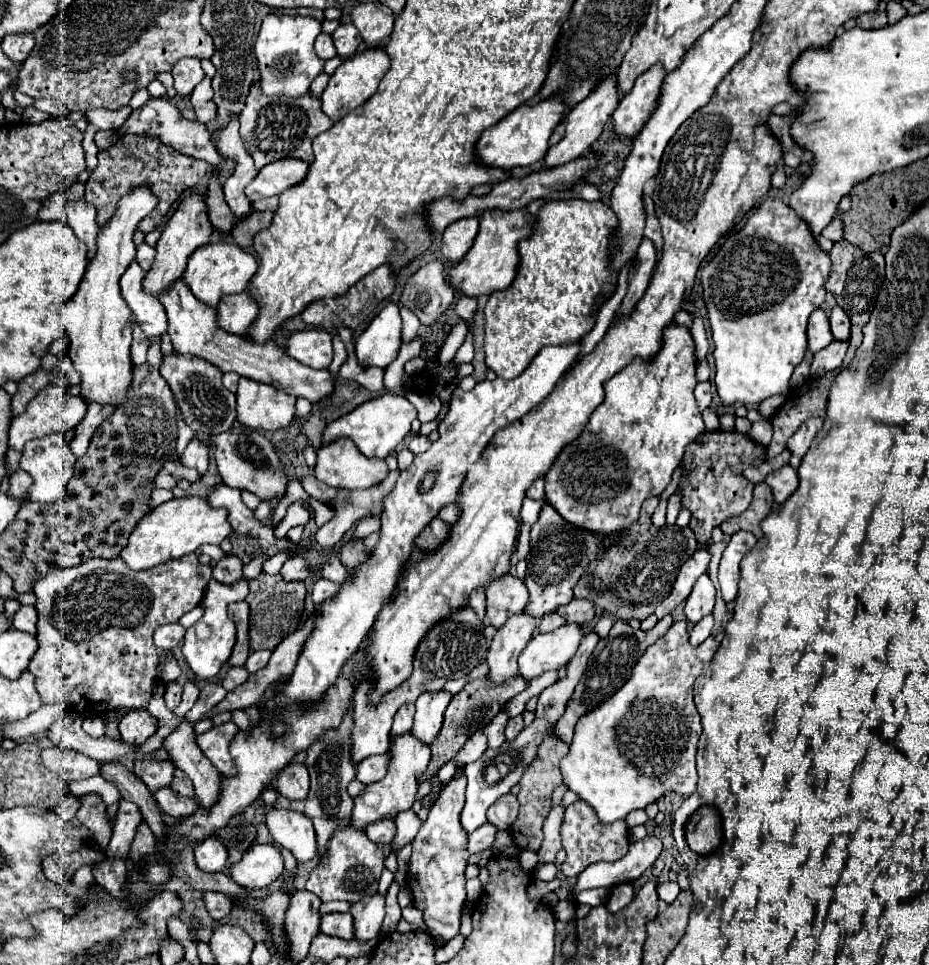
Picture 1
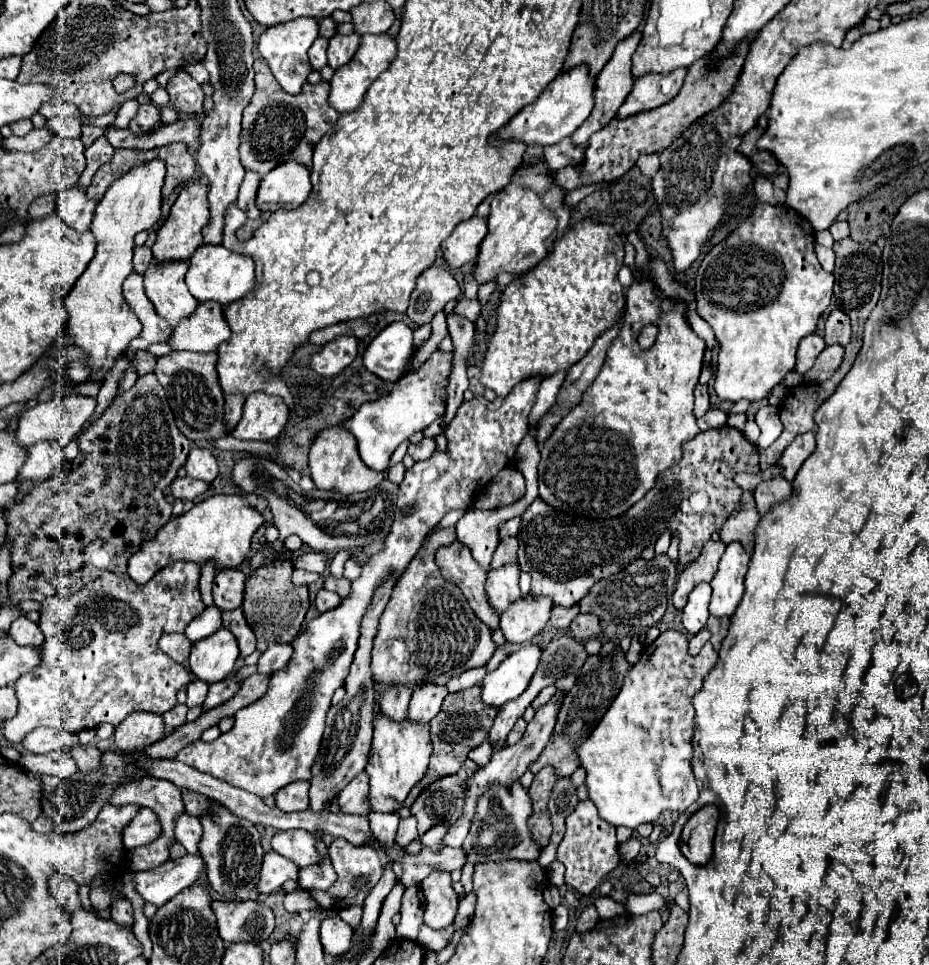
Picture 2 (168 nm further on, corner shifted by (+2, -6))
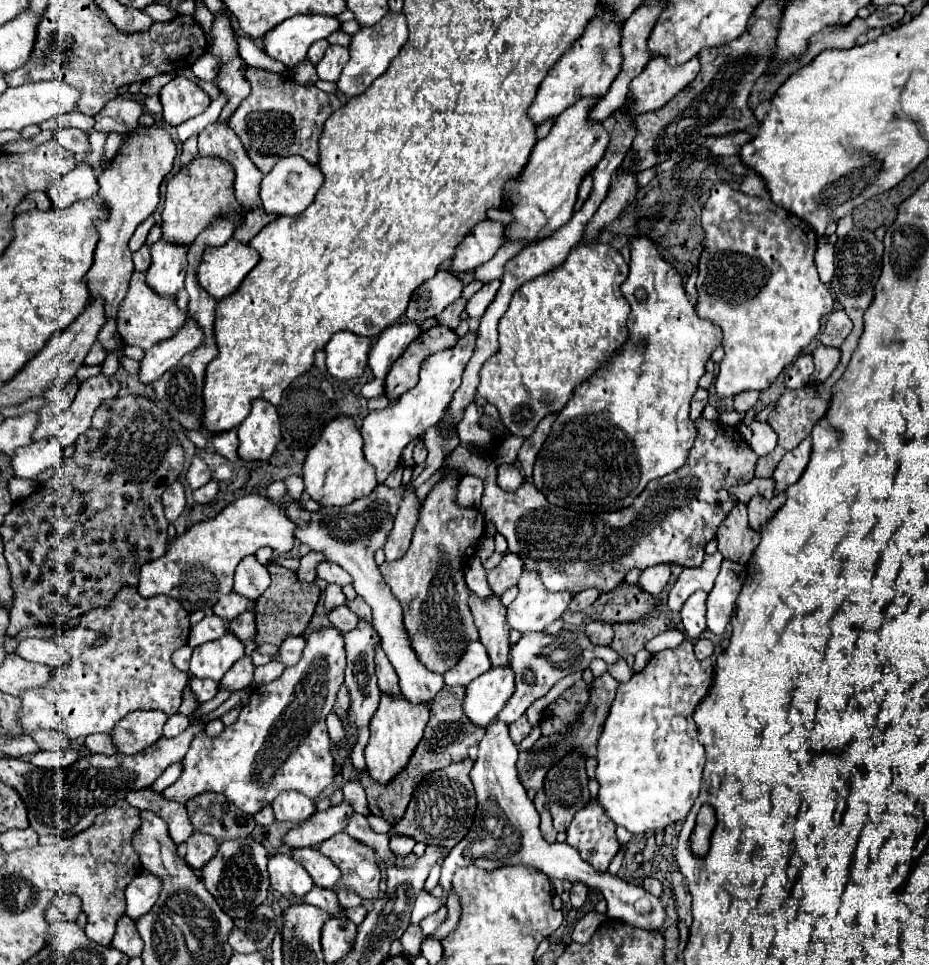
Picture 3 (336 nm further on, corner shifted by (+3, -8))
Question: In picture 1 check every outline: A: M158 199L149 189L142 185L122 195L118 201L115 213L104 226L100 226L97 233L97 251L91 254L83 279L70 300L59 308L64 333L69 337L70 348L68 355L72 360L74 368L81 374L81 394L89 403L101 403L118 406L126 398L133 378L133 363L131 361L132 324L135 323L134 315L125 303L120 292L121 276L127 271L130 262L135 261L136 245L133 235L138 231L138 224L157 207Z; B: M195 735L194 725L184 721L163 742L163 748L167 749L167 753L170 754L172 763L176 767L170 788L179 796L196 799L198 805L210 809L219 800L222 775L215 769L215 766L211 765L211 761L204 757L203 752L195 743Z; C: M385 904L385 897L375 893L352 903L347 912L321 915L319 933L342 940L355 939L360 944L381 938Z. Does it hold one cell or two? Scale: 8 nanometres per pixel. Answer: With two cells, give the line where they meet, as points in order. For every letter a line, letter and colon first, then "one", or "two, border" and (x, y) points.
A: one
B: two, border (176, 769), (179, 769), (191, 781), (195, 798)
C: two, border (348, 911), (352, 917), (354, 938)

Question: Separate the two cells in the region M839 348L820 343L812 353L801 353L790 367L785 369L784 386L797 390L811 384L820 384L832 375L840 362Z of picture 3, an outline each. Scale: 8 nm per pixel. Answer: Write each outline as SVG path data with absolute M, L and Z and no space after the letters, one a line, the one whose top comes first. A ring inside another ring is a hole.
M820 343L811 353L814 370L809 383L820 384L832 375L832 371L838 366L841 357L839 348L824 346Z
M801 353L790 367L785 369L784 386L786 389L797 390L809 385L809 379L814 370L811 353Z

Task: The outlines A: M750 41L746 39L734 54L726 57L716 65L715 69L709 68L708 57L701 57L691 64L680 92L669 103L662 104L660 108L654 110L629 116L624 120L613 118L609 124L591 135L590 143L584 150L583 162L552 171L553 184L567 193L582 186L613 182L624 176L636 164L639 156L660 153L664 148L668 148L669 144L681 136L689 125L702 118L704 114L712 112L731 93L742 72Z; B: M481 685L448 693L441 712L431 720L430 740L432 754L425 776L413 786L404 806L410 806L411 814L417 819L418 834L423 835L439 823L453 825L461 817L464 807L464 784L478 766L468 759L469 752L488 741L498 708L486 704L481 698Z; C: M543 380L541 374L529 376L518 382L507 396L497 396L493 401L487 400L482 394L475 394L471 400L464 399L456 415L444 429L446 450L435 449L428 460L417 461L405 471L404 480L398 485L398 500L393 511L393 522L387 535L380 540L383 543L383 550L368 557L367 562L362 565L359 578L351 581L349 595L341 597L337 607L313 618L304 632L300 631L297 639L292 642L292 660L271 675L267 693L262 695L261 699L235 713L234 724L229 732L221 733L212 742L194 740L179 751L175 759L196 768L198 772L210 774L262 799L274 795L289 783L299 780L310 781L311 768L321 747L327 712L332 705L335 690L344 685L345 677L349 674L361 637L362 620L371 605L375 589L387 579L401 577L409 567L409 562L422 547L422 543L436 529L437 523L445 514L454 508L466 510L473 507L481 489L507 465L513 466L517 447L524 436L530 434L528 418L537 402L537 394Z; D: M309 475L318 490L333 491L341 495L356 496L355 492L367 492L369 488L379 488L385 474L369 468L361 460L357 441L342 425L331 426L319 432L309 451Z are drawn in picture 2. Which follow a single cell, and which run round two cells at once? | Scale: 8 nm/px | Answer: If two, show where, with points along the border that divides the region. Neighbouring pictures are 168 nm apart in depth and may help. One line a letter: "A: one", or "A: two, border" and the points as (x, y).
A: one
B: two, border (468, 759), (453, 773), (432, 781), (418, 795), (411, 806)
C: one
D: one

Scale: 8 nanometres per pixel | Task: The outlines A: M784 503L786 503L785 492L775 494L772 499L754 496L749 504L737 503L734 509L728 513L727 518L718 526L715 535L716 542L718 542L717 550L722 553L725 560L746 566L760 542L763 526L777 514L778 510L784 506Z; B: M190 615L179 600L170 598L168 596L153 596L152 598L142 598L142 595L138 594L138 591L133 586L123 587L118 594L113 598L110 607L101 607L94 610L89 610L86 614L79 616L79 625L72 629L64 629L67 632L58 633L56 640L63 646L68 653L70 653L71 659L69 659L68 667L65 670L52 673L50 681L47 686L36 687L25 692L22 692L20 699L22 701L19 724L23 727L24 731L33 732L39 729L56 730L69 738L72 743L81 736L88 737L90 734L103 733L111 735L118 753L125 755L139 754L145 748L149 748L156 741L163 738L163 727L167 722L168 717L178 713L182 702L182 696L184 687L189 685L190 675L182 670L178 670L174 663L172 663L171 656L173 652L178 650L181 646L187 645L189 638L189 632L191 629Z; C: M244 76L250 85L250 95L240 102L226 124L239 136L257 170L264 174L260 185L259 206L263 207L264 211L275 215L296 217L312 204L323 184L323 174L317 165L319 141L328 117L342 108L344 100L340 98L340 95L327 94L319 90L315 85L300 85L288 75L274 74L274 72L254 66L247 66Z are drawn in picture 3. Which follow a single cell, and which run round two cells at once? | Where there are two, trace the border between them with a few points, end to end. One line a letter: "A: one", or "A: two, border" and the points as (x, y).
A: two, border (747, 504), (746, 515), (748, 524), (760, 532)
B: two, border (168, 716), (163, 711), (157, 709), (135, 710), (120, 719), (112, 728), (111, 734)
C: two, border (316, 165), (300, 155), (288, 154), (282, 157), (264, 175)

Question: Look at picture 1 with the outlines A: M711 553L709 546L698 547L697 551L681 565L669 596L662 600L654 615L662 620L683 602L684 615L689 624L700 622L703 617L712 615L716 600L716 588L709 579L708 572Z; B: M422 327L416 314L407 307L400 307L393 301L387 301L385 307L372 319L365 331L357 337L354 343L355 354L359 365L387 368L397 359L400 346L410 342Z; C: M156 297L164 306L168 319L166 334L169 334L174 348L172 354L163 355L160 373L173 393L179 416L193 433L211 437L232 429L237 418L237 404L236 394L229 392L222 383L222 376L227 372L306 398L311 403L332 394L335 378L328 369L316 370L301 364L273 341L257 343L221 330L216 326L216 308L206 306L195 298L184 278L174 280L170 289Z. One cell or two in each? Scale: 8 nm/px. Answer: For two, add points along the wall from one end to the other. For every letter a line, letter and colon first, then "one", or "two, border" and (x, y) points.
A: two, border (706, 573), (703, 573), (694, 582), (685, 601)
B: two, border (400, 307), (401, 325), (402, 342)
C: two, border (174, 352), (199, 355), (210, 360), (224, 372)

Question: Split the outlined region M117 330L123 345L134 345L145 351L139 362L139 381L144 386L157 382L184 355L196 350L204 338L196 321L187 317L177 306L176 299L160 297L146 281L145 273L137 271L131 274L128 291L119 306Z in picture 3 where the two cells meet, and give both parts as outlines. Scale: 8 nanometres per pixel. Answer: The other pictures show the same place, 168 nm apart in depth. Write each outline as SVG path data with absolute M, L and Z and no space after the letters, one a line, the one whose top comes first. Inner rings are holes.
M134 271L131 274L128 291L119 306L117 315L117 330L123 345L134 345L147 351L158 342L175 336L185 320L187 320L187 313L177 306L176 299L160 297L160 294L157 294L146 281L144 272Z
M187 317L175 336L158 342L145 351L144 358L139 362L141 384L153 385L153 382L157 382L184 355L196 350L203 342L203 338L203 331L200 330L196 321Z

